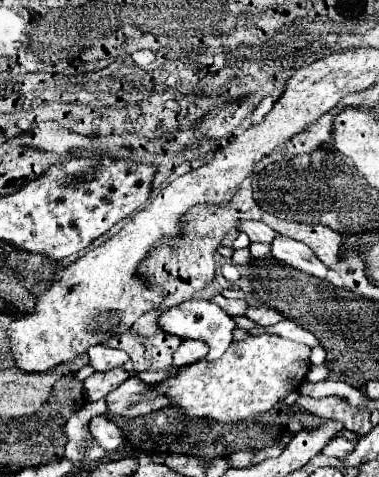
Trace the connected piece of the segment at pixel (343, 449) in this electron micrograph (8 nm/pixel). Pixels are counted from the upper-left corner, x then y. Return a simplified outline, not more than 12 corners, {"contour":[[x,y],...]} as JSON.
{"contour":[[337,436],[321,454],[345,458],[353,452],[355,442]]}

